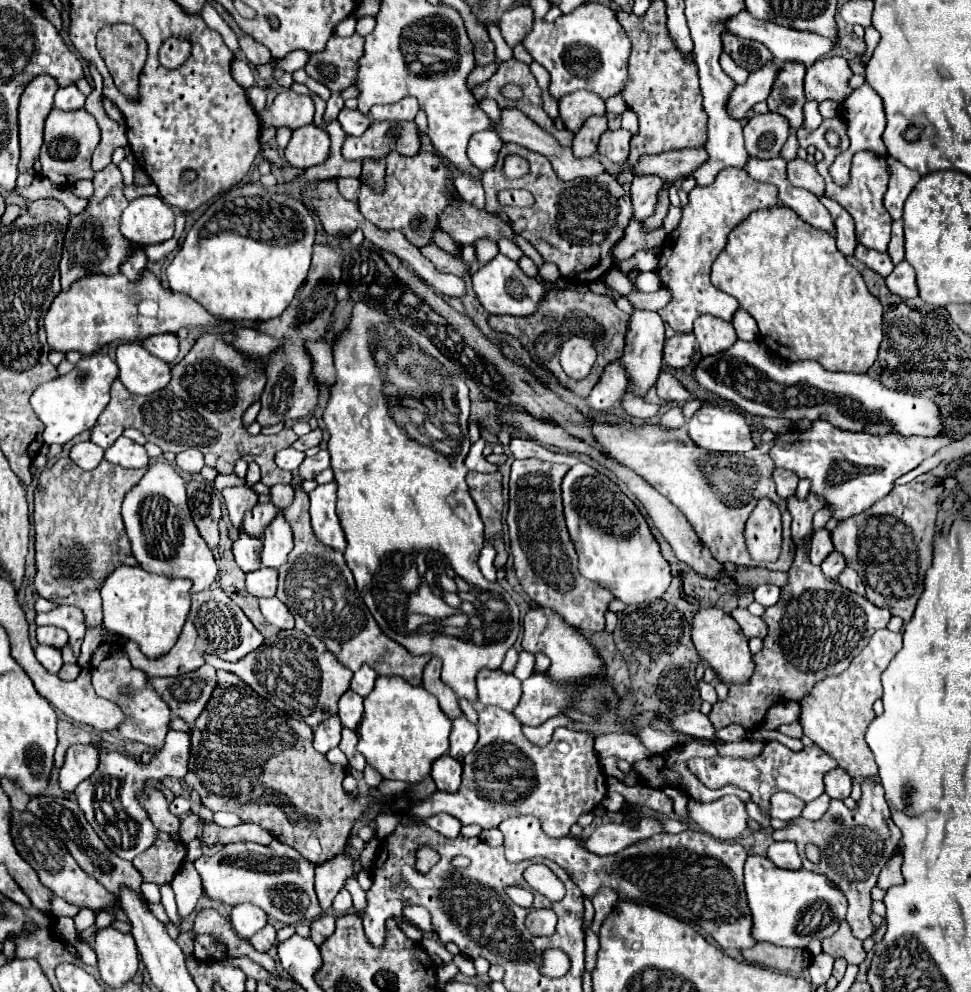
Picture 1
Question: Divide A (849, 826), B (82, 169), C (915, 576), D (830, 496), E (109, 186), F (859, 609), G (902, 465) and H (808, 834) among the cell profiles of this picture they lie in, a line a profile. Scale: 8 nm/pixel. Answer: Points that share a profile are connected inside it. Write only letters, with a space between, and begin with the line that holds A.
A H
B
C
D G
E
F

